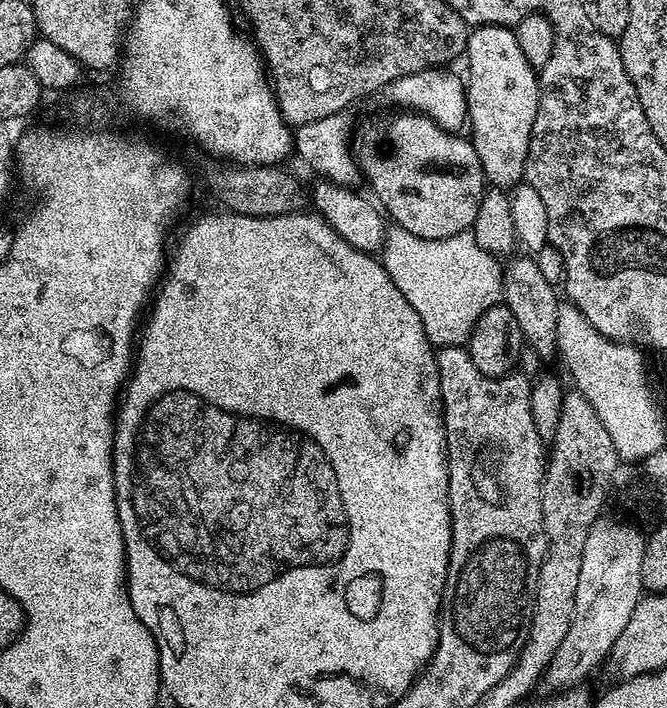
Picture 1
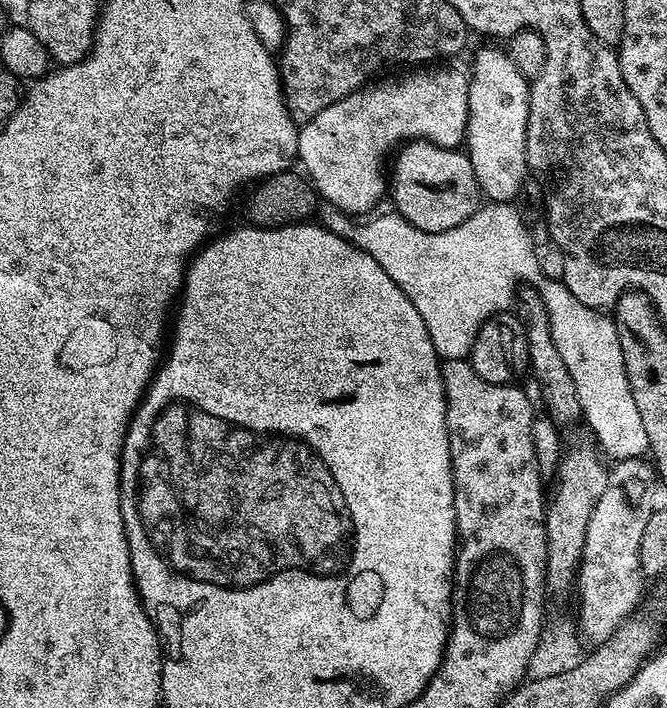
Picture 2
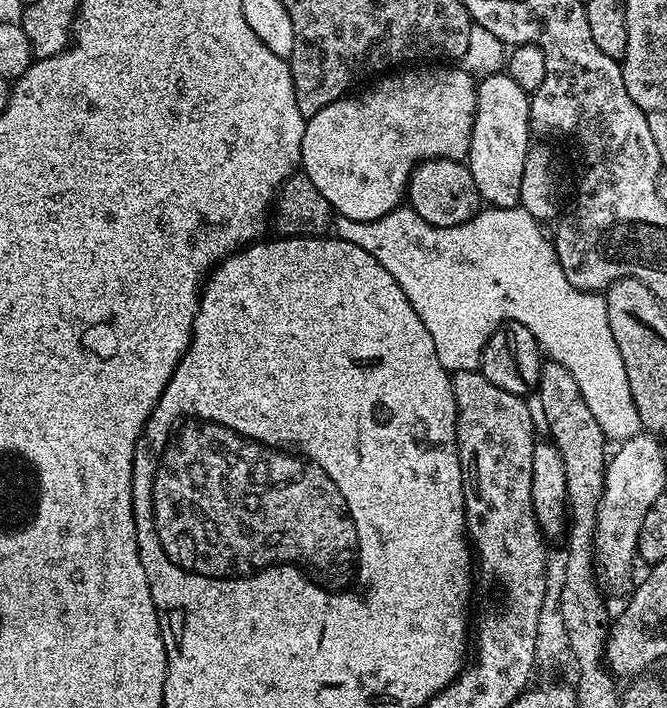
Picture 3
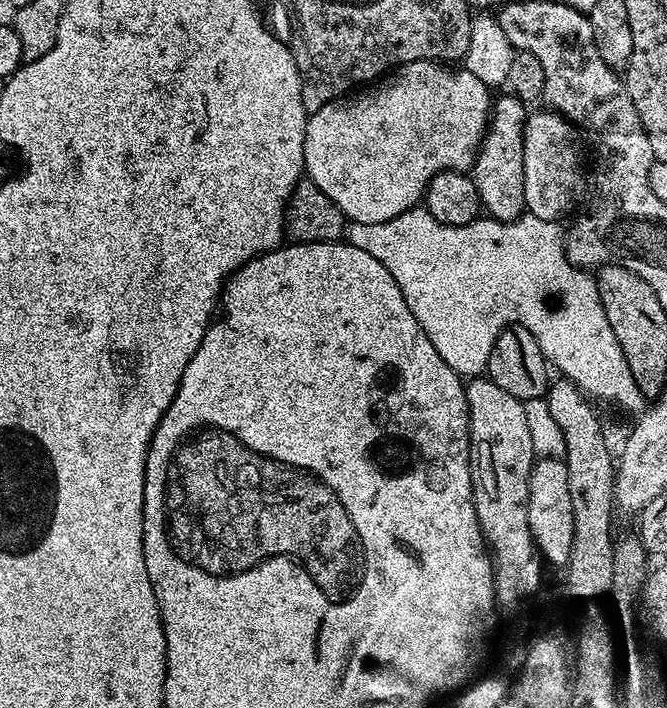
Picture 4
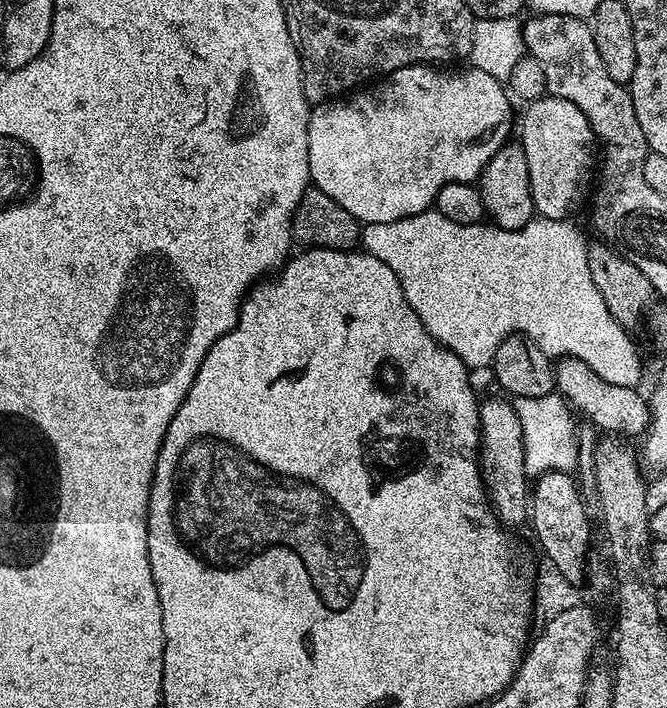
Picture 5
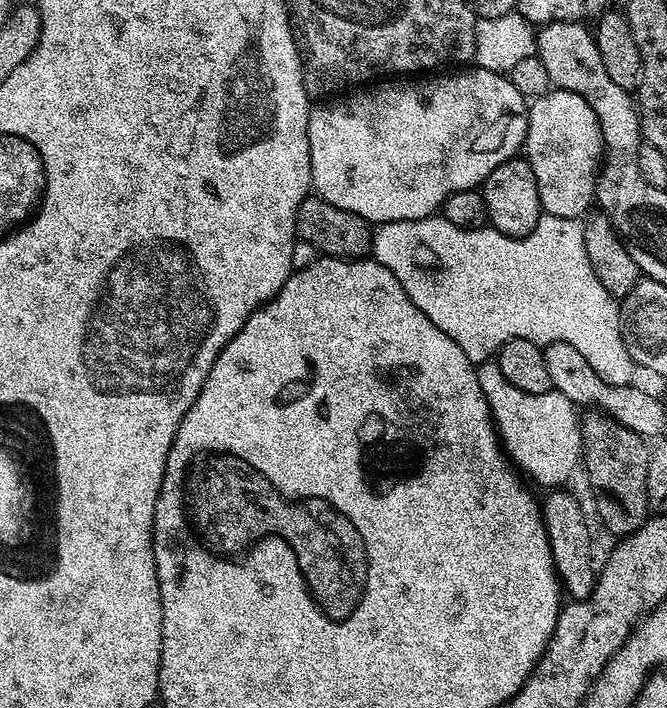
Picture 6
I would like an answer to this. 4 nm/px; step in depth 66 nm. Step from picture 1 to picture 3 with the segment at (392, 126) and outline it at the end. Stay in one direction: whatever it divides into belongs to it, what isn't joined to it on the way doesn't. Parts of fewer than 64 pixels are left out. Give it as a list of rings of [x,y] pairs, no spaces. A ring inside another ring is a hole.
[[[422,160],[408,179],[407,203],[426,222],[436,228],[458,226],[481,211],[482,201],[478,186],[470,174],[467,163],[459,160]]]

